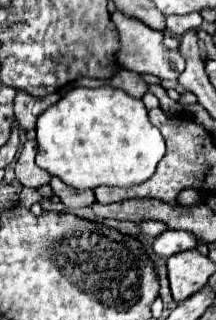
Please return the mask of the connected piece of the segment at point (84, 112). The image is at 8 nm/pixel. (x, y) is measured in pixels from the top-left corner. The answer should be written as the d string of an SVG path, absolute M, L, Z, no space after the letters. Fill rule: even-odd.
M77 87L61 97L55 105L45 109L37 119L37 165L59 177L65 185L83 191L95 189L99 185L115 185L115 187L133 187L147 181L161 157L165 155L165 139L161 131L149 123L147 109L141 99L133 99L125 91L115 87Z

